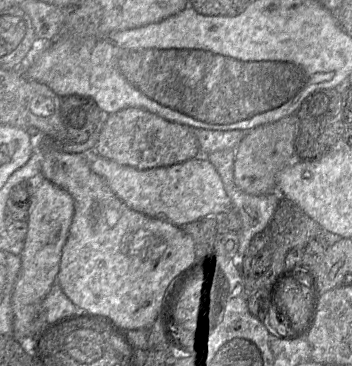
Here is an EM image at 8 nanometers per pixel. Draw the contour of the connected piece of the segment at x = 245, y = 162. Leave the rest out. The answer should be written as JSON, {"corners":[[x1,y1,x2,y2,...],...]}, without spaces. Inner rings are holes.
{"corners":[[295,114,285,116,275,122,258,126,247,131,245,137,235,148,233,177,235,185,252,195,270,193,274,187,275,177,284,166,297,161,295,156,295,139,299,120]]}

